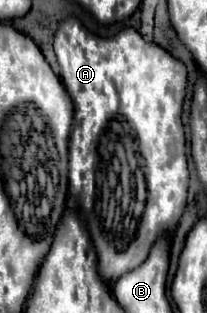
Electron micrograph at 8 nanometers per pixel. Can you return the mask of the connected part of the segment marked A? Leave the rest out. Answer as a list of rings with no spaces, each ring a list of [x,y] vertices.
[[[76,17],[60,23],[54,35],[54,51],[60,65],[60,79],[74,103],[70,191],[78,201],[80,213],[84,211],[98,251],[100,275],[108,283],[114,283],[120,275],[144,263],[160,233],[174,233],[186,203],[186,139],[180,121],[186,93],[186,65],[160,45],[146,41],[134,27],[122,29],[114,37],[100,37],[90,33]]]

